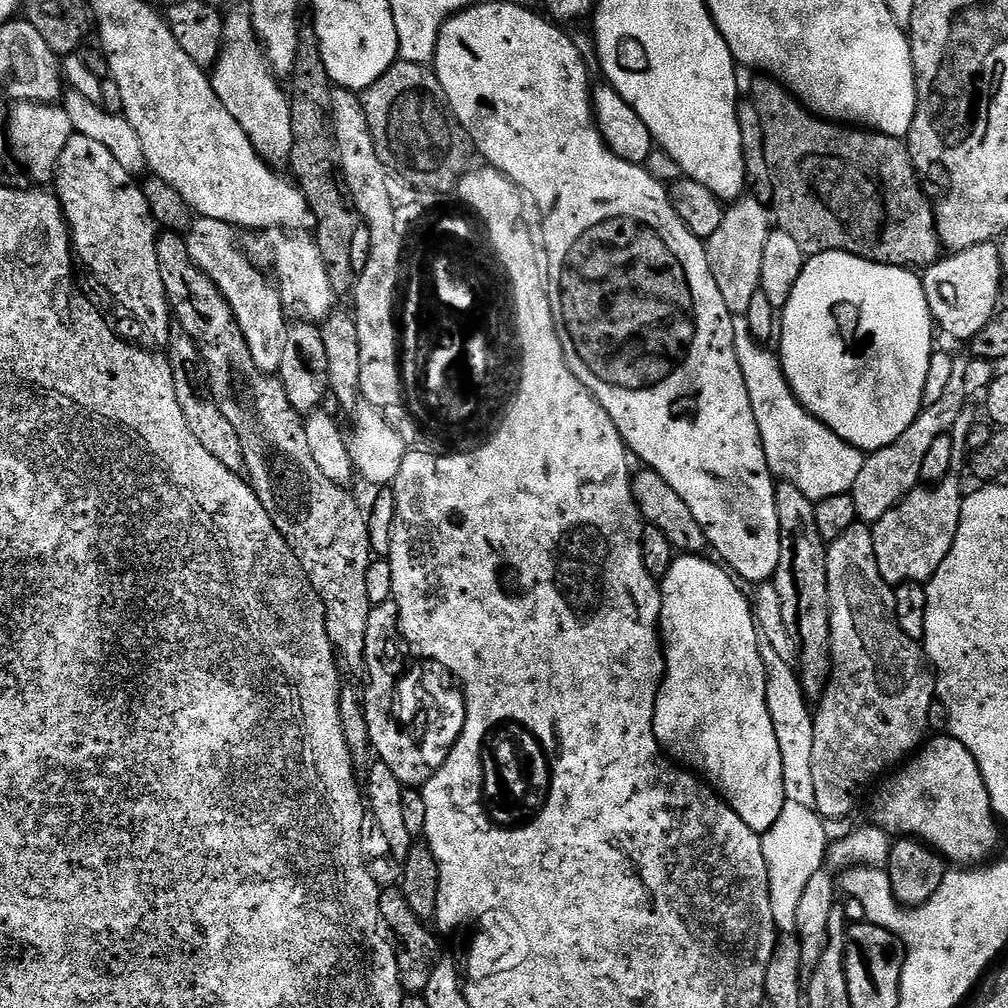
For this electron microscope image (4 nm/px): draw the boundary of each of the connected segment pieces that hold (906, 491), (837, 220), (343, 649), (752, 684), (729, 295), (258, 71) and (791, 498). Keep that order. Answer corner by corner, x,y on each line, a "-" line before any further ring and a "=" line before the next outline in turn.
957,366
954,374
950,374
950,383
947,384
942,399
921,410
918,418
914,418
910,430
906,430
906,434
902,434
898,442
890,442
890,446
871,453
865,459
862,471
858,474
858,482
854,482
850,493
854,498
857,521
869,526
878,523
882,514
901,504
917,488
921,483
922,462
930,446
934,446
934,438
949,435
953,431
951,428
959,422
967,400
970,400
970,393
966,390
964,369
=
764,74
757,75
751,81
750,99
757,107
758,117
761,118
762,138
765,139
765,160
769,166
770,178
773,179
773,200
770,208
774,213
775,223
778,225
779,231
790,234
790,238
794,238
794,242
798,242
805,257
817,256
823,252
845,252
854,254
858,258
866,258
875,264
909,270
926,270
931,264
935,264
937,260
941,259
942,245
936,229
936,210
933,201
928,201
928,196
924,193
925,185
911,162
908,145
901,137
887,136
881,132
861,130
856,126
845,126
839,122
821,120
820,117
813,116
783,84
779,84
=
165,231
163,235
154,244
155,261
162,269
175,323
184,327
181,328
183,335
189,336
196,345
210,395
220,407
220,413
233,423
234,430
238,430
247,483
252,485
258,502
262,502
266,514
270,514
270,522
274,522
276,529
286,538
316,587
316,592
324,599
324,609
328,612
326,630
337,657
343,663
345,660
350,667
359,669
364,662
366,626
373,606
366,594
366,572
374,561
374,553
365,509
360,509
359,502
348,493
345,485
330,482
330,478
318,470
306,442
301,413
290,406
290,398
286,398
282,382
275,375
256,368
254,358
250,358
250,346
246,346
246,338
234,318
234,310
230,310
230,302
226,302
218,286
192,261
187,239
170,231
=
700,554
677,555
660,584
660,597
662,598
660,638
664,654
664,680
660,683
660,692
656,696
656,709
652,719
654,734
660,747
673,761
679,762
685,769
703,777
715,789
720,799
732,807
734,814
738,814
738,818
742,818
742,822
746,822
746,826
750,826
750,830
763,834
770,830
770,826
774,826
774,822
778,822
778,814
782,814
785,798
784,783
782,782
782,754
778,750
774,722
770,722
770,710
766,706
766,666
762,666
762,654
758,654
760,633
749,597
747,600
740,593
739,586
741,587
741,585
719,563
711,564
710,561
703,560
704,558
=
741,198
725,211
720,227
706,242
710,274
714,274
714,282
718,282
718,290
721,292
726,306
732,311
733,317
747,317
750,302
754,302
754,294
760,291
762,254
766,251
766,238
772,231
774,231
774,220
766,205
753,198
=
240,6
224,16
224,51
220,53
216,67
211,69
210,79
212,89
218,98
222,98
222,106
240,120
242,130
246,130
264,163
269,166
287,165
294,146
289,93
280,89
281,81
268,64
268,55
256,37
252,13
247,7
=
776,484
776,509
780,527
780,561
774,577
778,598
782,602
782,618
790,630
796,648
794,667
800,673
800,685
809,702
824,697
832,676
830,654
830,606
828,605
828,550
822,534
818,534
816,505
798,486

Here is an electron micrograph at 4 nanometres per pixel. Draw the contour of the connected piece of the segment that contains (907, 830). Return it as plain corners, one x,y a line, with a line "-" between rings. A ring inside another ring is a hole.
951,734
933,735
871,796
871,823
893,837
923,840
945,861
952,863
953,860
956,866
979,866
997,855
1002,828
992,809
986,782
970,750
966,750
966,746
962,746
962,742
955,740

